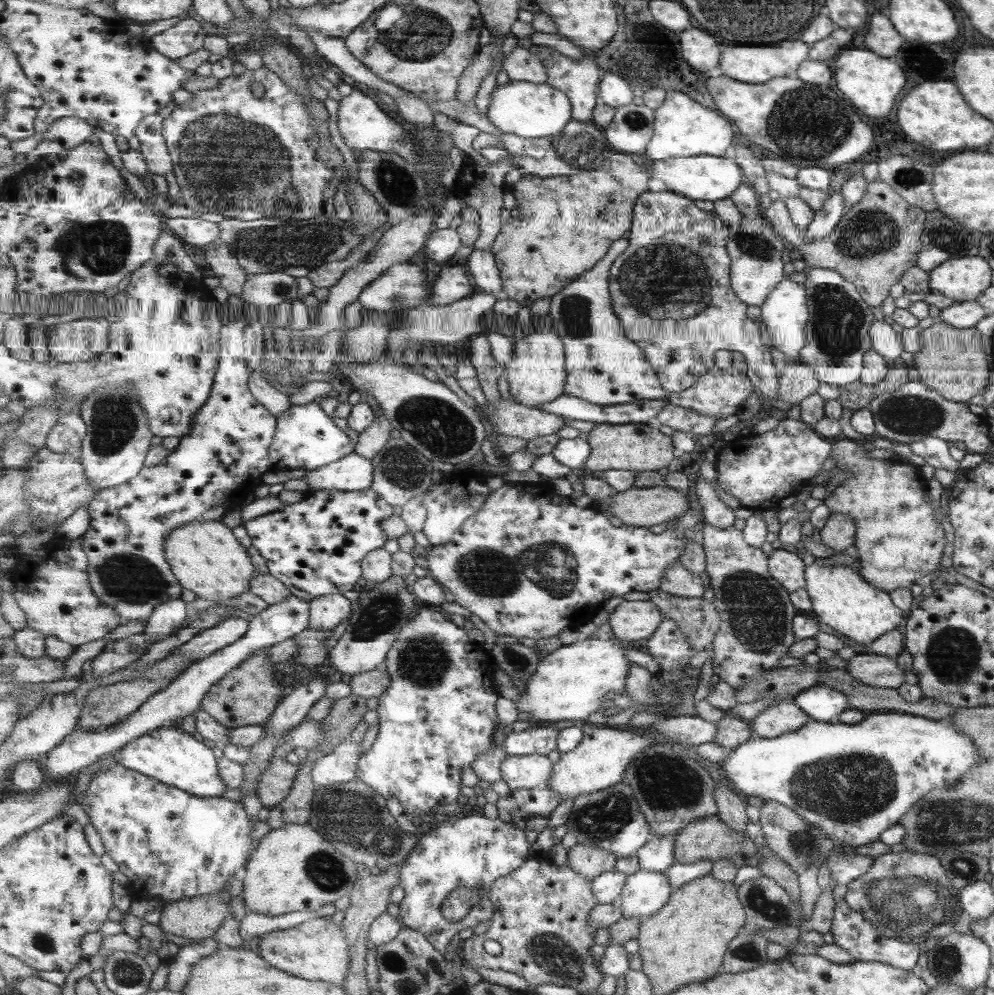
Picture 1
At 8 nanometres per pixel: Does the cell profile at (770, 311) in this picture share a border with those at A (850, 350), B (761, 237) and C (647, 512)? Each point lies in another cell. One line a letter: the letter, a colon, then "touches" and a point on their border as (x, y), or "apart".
A: touches (805, 320)
B: touches (770, 292)
C: apart

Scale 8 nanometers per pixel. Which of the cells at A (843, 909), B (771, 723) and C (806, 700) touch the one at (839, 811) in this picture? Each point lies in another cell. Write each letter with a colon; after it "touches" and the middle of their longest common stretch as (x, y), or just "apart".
A: apart
B: touches (783, 733)
C: touches (818, 720)

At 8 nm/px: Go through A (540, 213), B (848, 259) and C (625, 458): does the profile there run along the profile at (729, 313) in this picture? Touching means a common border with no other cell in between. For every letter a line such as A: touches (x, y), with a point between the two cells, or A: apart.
A: touches (633, 209)
B: apart
C: apart

